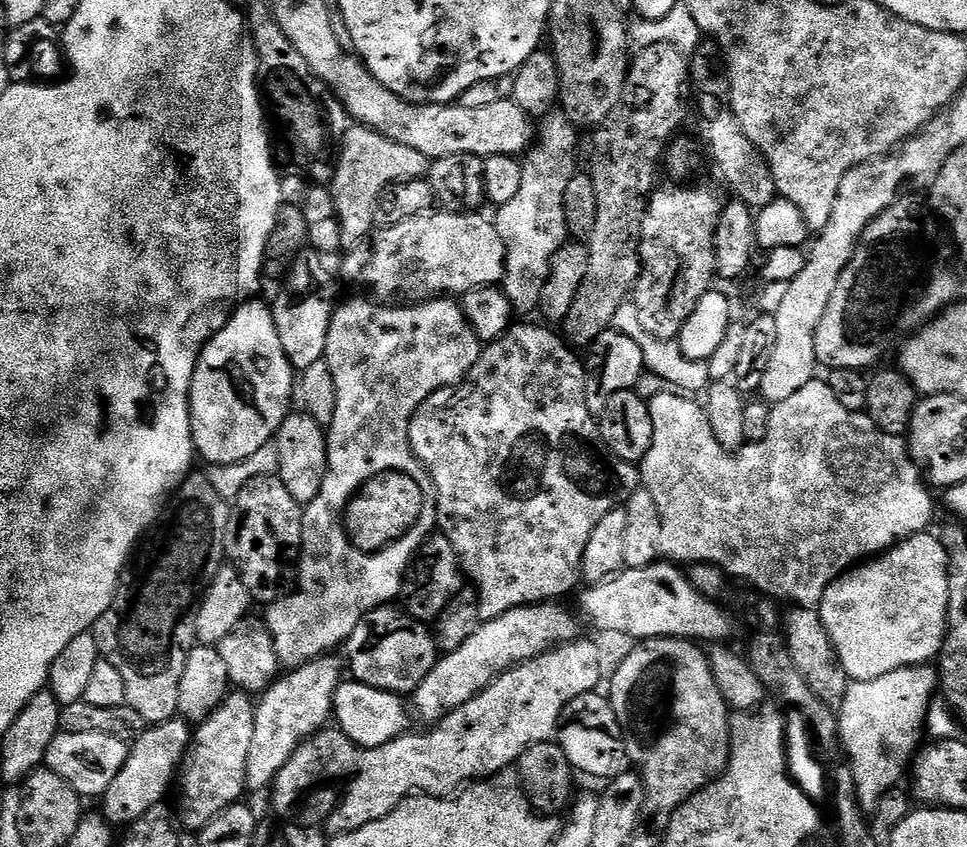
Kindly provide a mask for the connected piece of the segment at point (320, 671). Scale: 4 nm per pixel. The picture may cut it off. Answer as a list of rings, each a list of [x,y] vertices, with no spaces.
[[[325,654],[281,675],[262,693],[256,704],[254,742],[250,742],[250,758],[246,758],[246,788],[249,793],[271,789],[276,775],[286,767],[300,745],[329,727],[334,716],[334,694],[342,683],[343,676],[340,675],[343,672],[346,668],[341,657],[339,660],[336,654]]]

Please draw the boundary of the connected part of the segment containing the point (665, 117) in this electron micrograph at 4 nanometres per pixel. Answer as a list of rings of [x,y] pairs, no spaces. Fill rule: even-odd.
[[[651,44],[639,49],[631,57],[628,77],[622,90],[618,106],[606,118],[606,122],[595,129],[592,140],[592,165],[586,168],[592,177],[594,191],[597,194],[597,222],[593,232],[586,240],[590,254],[590,266],[586,266],[586,278],[578,286],[578,295],[574,297],[574,306],[570,314],[562,321],[562,335],[576,350],[592,347],[598,334],[609,331],[614,322],[618,306],[629,299],[632,287],[640,280],[640,256],[642,257],[642,237],[644,219],[648,216],[648,202],[657,191],[656,175],[660,172],[660,163],[665,163],[666,153],[673,143],[676,131],[690,116],[690,60],[675,44]]]

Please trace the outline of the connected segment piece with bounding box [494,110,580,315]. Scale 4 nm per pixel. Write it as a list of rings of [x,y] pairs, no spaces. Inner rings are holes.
[[[554,110],[542,121],[535,144],[523,159],[522,183],[517,196],[497,207],[494,222],[507,250],[507,266],[502,287],[517,314],[534,312],[552,269],[554,254],[567,243],[569,230],[565,214],[565,194],[577,173],[572,154],[578,144],[579,129],[567,114]]]

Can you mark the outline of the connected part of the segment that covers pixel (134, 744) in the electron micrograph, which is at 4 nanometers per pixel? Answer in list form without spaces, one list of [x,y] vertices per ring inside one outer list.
[[[183,718],[145,727],[140,737],[131,741],[128,758],[122,770],[118,772],[118,778],[114,778],[114,782],[110,782],[110,786],[104,792],[102,797],[104,819],[113,826],[119,824],[130,826],[154,805],[161,803],[165,799],[168,787],[171,784],[173,787],[193,740],[193,729],[189,721]]]

